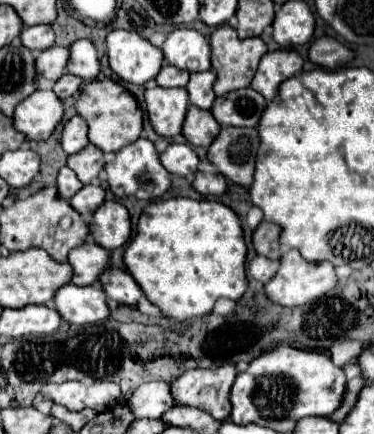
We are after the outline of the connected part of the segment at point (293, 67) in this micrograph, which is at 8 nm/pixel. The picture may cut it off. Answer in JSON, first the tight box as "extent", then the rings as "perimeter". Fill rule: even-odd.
{"extent":[252,49,302,101],"perimeter":[[[278,49],[266,53],[258,65],[258,71],[252,79],[252,89],[256,89],[266,101],[272,101],[278,93],[278,85],[292,75],[302,71],[302,57],[292,49]]]}

